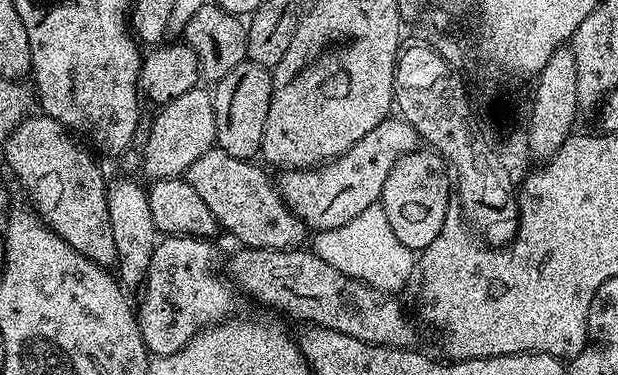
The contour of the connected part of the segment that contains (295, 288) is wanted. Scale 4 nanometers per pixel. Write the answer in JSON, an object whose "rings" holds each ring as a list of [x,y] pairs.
{"rings":[[[241,246],[236,250],[238,252],[229,260],[227,276],[244,295],[246,292],[263,304],[279,308],[299,320],[305,320],[301,322],[318,324],[321,328],[330,328],[339,334],[359,338],[368,344],[384,344],[386,348],[407,348],[414,343],[412,340],[416,338],[417,332],[413,329],[412,322],[405,317],[405,312],[401,309],[396,295],[383,293],[362,280],[356,280],[335,270],[335,266],[323,262],[323,258],[319,258],[317,253],[308,247],[246,248]]]}

